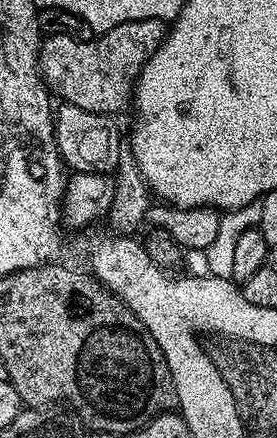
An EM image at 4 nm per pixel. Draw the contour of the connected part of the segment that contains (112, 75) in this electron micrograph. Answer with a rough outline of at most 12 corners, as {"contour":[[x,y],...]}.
{"contour":[[158,19],[89,41],[52,33],[39,75],[60,102],[116,115],[164,36]]}

